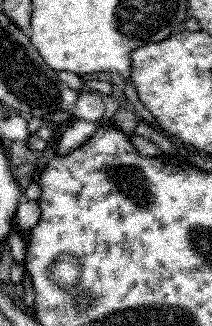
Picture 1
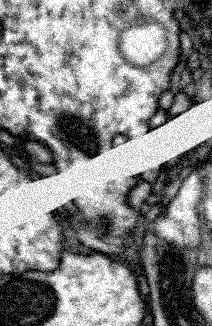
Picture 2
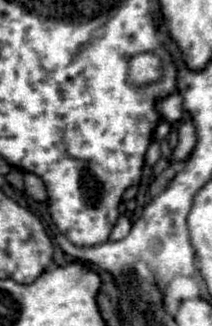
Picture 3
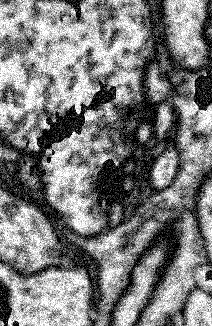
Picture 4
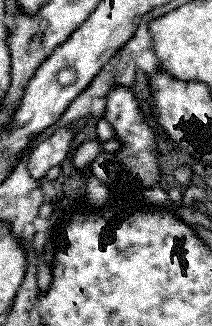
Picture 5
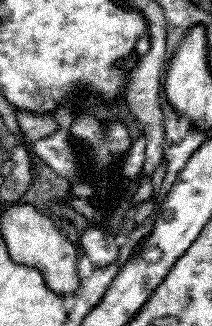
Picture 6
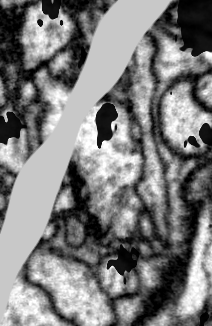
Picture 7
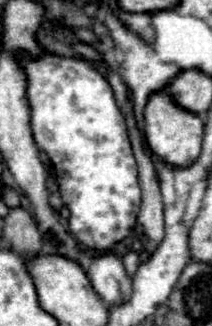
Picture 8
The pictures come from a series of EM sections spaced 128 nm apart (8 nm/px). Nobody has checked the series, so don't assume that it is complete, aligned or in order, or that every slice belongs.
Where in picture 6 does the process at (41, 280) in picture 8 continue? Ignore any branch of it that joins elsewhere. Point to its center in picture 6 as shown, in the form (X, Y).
(33, 240)

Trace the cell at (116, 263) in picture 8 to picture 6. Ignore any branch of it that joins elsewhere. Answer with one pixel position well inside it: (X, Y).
(99, 245)

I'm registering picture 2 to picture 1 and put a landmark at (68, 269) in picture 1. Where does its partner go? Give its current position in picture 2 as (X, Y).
(140, 43)

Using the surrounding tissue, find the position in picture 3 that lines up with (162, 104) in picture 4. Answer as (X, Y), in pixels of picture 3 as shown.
(162, 122)

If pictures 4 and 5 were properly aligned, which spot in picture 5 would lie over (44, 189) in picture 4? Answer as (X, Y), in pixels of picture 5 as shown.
(158, 164)

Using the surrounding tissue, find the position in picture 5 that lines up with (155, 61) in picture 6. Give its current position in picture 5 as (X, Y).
(46, 267)

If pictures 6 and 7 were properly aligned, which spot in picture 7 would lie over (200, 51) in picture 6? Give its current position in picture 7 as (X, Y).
(201, 60)

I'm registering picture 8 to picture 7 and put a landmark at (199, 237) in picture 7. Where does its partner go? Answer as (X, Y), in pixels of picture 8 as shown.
(183, 222)

